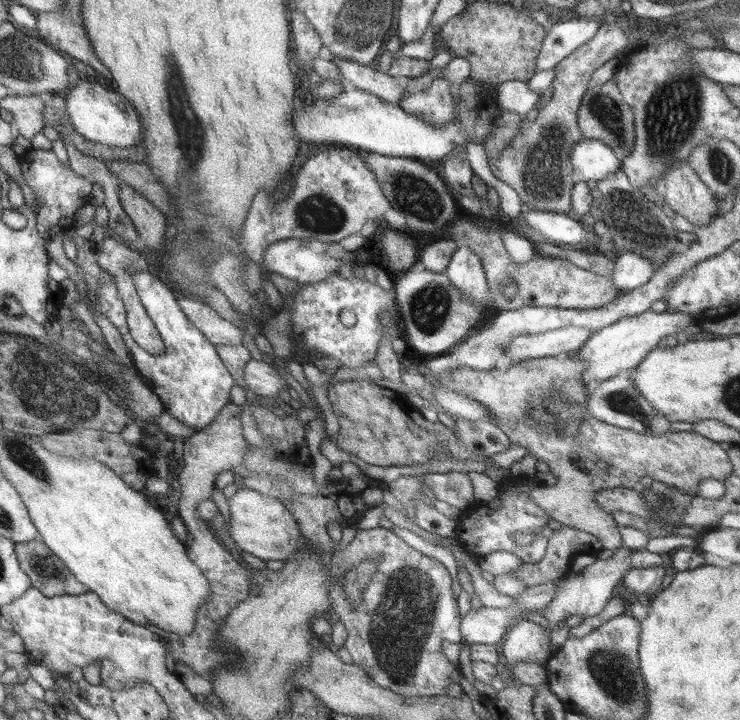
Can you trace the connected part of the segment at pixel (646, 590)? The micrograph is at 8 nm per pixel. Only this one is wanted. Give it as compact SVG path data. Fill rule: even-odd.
M666 563L650 568L631 568L624 575L623 583L632 594L637 596L646 594L652 598L654 592L661 591L664 574L666 574Z

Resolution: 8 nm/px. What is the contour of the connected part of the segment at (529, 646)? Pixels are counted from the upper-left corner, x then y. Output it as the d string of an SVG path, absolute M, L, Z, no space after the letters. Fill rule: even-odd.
M528 618L520 619L510 628L499 649L509 667L518 662L536 662L546 667L551 656L549 639L549 632L543 626Z

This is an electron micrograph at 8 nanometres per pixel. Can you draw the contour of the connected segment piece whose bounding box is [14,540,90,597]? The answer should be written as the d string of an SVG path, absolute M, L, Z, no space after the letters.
M42 540L14 542L14 552L20 567L30 577L32 587L43 591L45 595L78 596L90 591Z

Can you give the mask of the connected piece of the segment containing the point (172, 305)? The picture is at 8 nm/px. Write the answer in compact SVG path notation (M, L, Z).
M130 268L138 296L148 316L156 325L158 333L164 341L164 354L150 354L144 350L128 331L124 303L116 289L115 283L101 283L97 291L98 300L92 301L96 311L108 318L119 330L131 356L135 370L146 381L147 385L166 404L166 411L183 424L194 428L194 432L206 430L219 416L220 410L228 404L230 389L236 386L236 379L230 374L222 359L218 356L214 343L189 319L180 308L174 292L156 276L146 274L144 270Z

